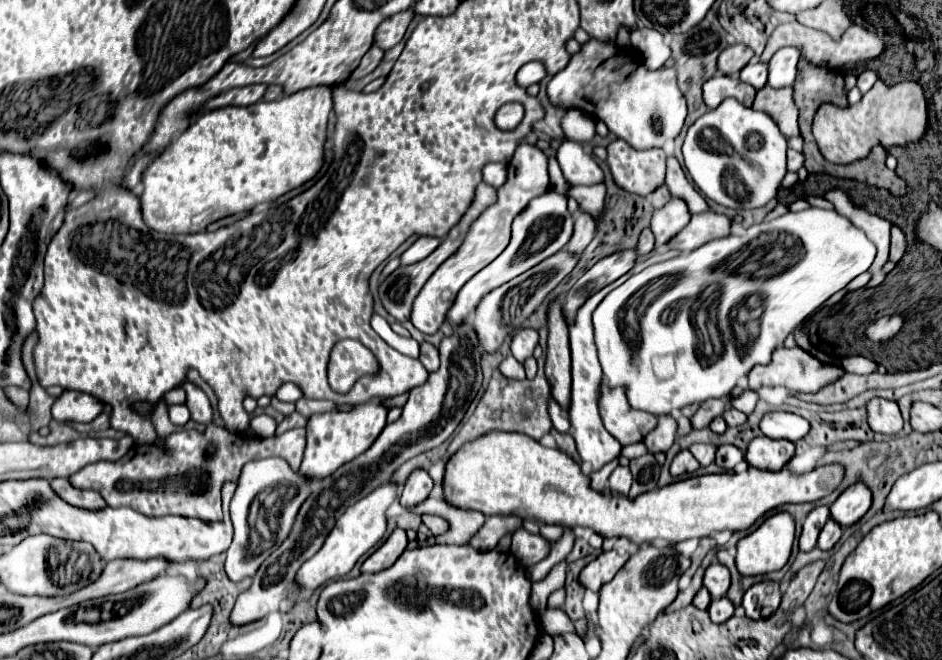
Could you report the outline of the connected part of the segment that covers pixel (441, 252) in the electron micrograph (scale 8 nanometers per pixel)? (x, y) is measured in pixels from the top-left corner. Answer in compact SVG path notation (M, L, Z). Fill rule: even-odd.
M479 184L473 206L471 206L469 212L463 216L463 220L449 232L449 236L441 242L441 246L439 246L433 254L429 254L425 260L421 260L421 262L417 262L417 264L411 264L411 266L399 266L393 274L389 274L389 276L379 284L379 298L381 298L381 304L383 304L383 308L385 308L397 322L407 322L407 320L409 320L413 300L415 300L415 296L419 294L419 290L423 288L423 284L427 282L427 278L429 278L429 276L431 276L431 274L433 274L433 272L435 272L435 270L437 270L451 254L457 252L457 248L463 244L463 240L465 240L465 236L467 236L467 232L469 232L473 220L481 216L483 208L487 208L487 204L495 204L495 192L497 192L497 190L495 190L493 186L489 186L489 184Z

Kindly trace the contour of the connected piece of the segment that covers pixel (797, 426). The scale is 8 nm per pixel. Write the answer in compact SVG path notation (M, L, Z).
M767 412L761 420L761 432L769 438L785 438L797 442L809 432L809 422L793 412Z

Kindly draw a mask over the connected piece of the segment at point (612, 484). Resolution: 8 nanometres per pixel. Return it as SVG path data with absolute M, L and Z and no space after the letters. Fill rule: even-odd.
M617 466L613 470L613 474L609 476L609 490L611 494L621 494L625 496L631 488L631 470L629 468L623 468L623 466Z

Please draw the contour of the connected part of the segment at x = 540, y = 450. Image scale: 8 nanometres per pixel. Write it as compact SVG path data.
M489 432L487 436L479 436L469 444L463 444L455 456L451 456L445 464L443 476L443 498L461 510L477 510L485 516L493 514L517 514L521 518L537 518L545 524L561 524L567 528L593 528L603 538L625 536L635 544L647 544L651 540L665 540L669 544L677 544L689 538L705 538L713 532L721 530L747 530L753 526L763 514L781 506L781 504L801 504L815 502L827 494L831 494L843 480L845 468L841 464L825 464L805 474L795 474L789 466L779 472L767 472L759 468L747 468L745 472L721 472L721 474L705 474L687 478L681 482L673 482L669 486L651 490L641 494L633 502L629 498L615 498L611 494L599 494L589 488L589 476L581 472L581 468L561 450L545 448L537 440L517 432Z

